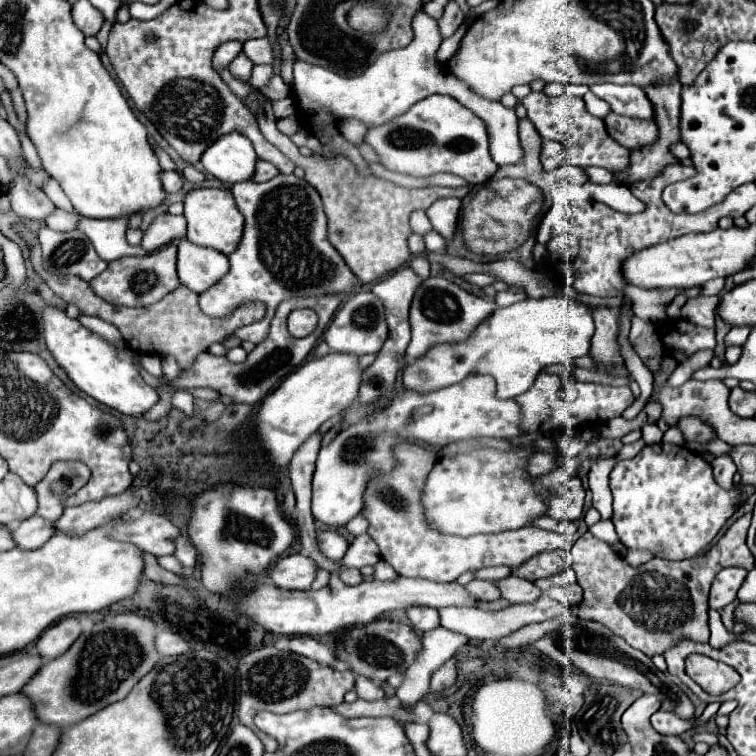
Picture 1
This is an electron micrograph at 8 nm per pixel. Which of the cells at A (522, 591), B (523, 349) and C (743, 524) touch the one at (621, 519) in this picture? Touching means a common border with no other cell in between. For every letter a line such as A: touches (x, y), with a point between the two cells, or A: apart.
A: apart
B: apart
C: touches (680, 560)

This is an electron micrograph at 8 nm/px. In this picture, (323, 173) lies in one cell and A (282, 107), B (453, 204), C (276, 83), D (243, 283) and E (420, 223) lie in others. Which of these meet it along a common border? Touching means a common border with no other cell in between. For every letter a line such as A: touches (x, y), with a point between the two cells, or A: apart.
A: touches (273, 112)
B: touches (441, 198)
C: touches (264, 95)
D: touches (326, 230)
E: touches (410, 215)

